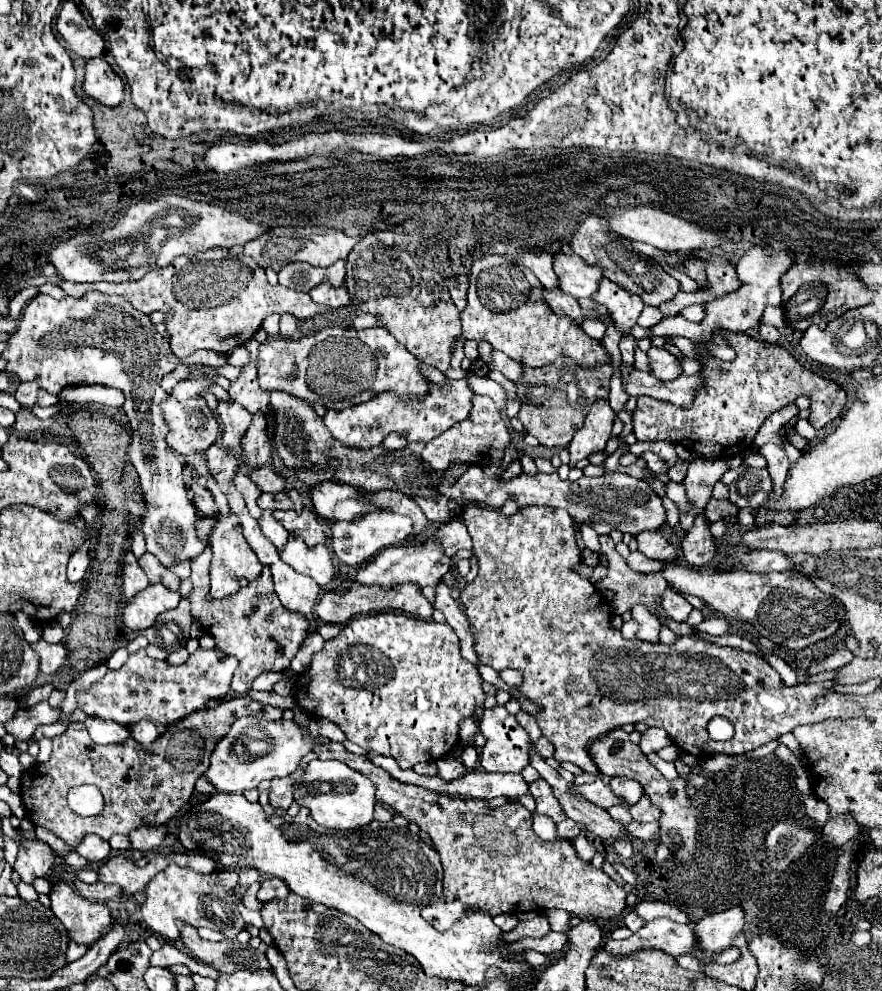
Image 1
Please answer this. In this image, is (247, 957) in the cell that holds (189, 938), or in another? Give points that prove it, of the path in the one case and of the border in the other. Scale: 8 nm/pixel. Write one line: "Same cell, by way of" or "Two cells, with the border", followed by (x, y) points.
Same cell, by way of (219, 956)

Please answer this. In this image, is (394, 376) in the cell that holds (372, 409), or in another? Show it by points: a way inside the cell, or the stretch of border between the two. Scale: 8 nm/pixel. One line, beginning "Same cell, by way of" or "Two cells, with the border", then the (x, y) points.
Two cells, with the border (359, 403), (370, 400), (379, 392), (389, 390), (400, 394), (400, 397), (423, 399), (430, 390), (427, 380)

